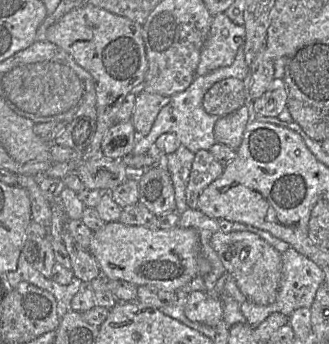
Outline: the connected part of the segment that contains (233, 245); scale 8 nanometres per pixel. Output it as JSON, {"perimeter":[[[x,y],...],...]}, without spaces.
{"perimeter":[[[219,231],[212,235],[210,243],[225,270],[233,277],[237,287],[248,301],[259,306],[267,306],[275,302],[282,277],[282,258],[279,252],[257,235],[249,232]]]}

